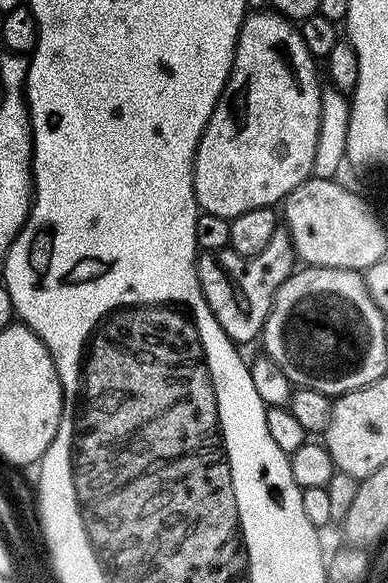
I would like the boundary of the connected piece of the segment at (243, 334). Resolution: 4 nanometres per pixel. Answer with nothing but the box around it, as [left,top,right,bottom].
[196,230,298,346]

